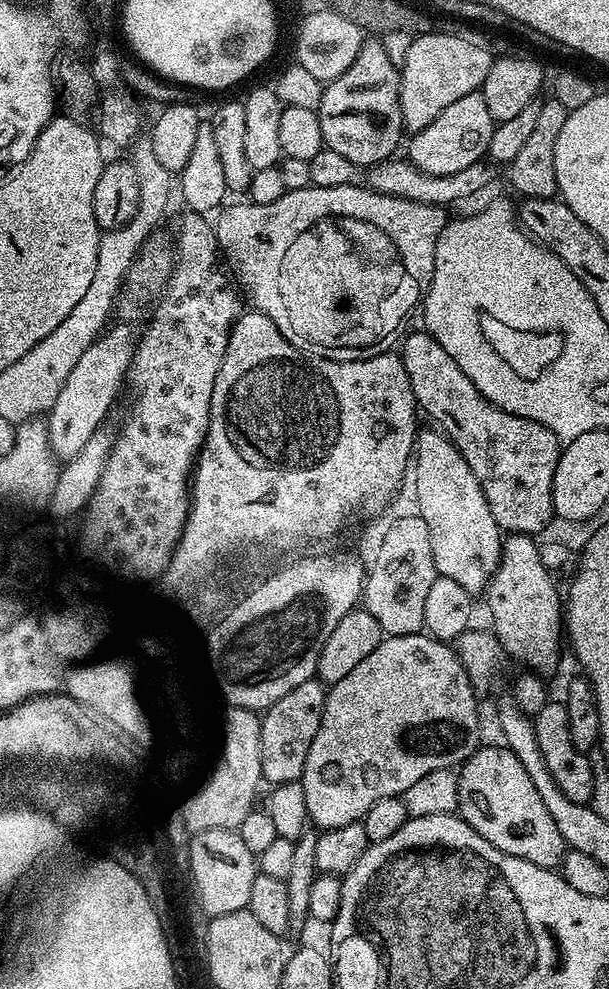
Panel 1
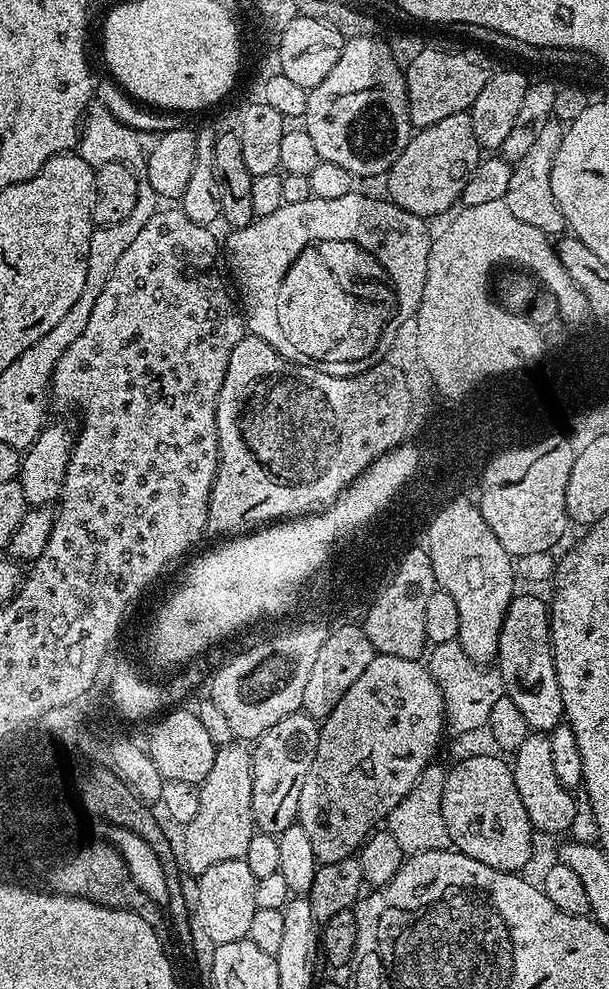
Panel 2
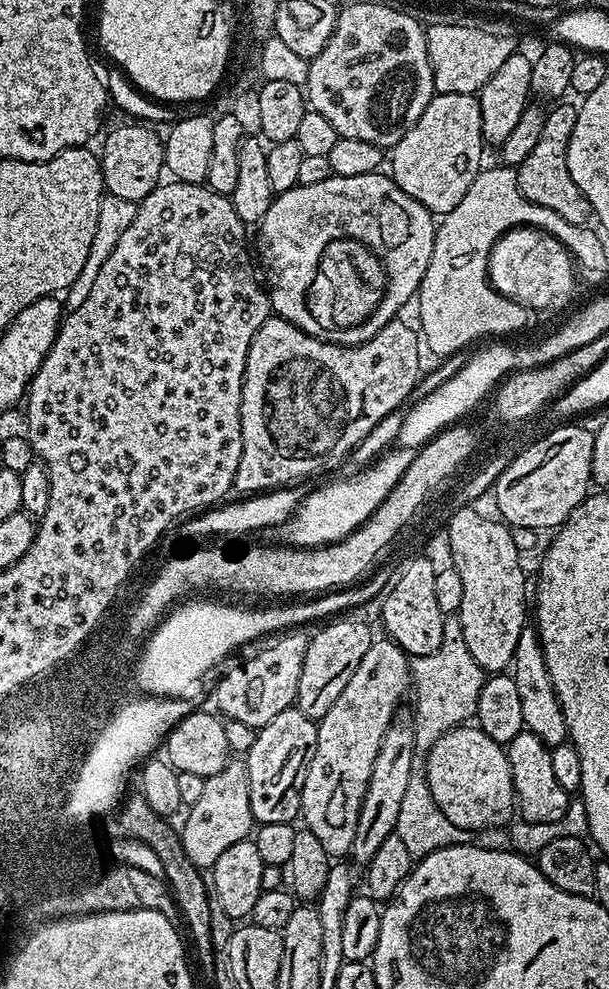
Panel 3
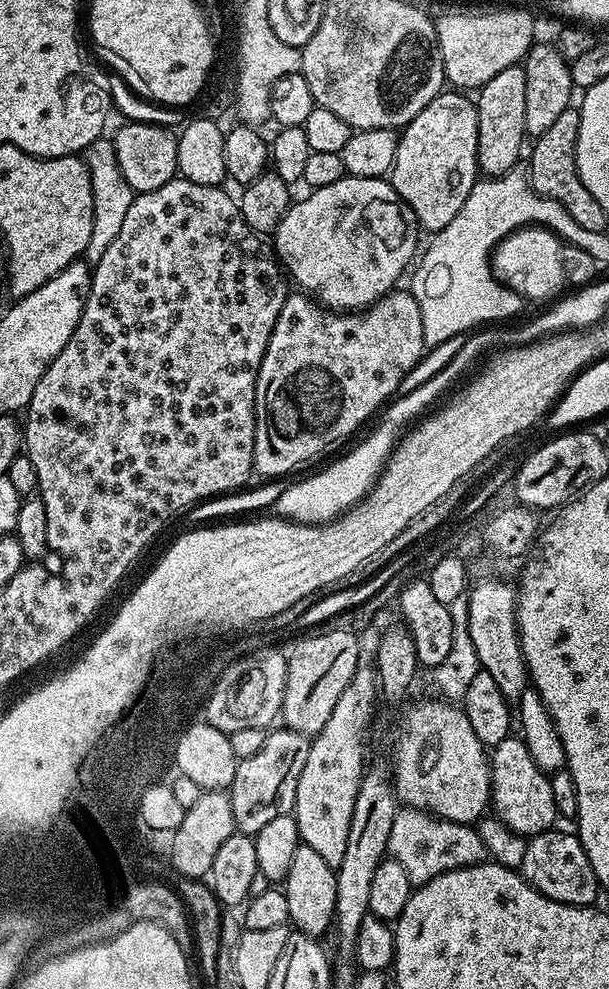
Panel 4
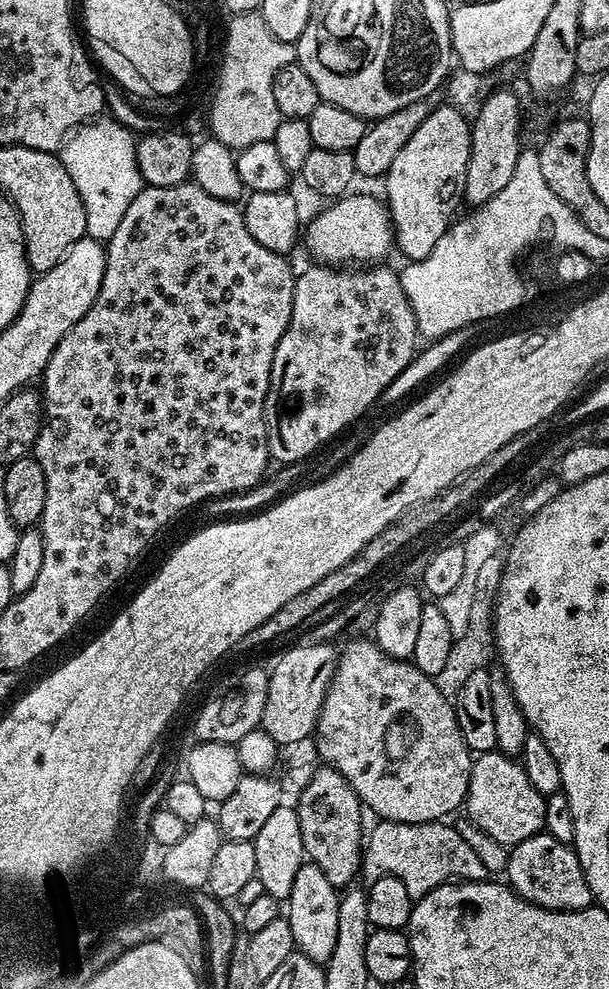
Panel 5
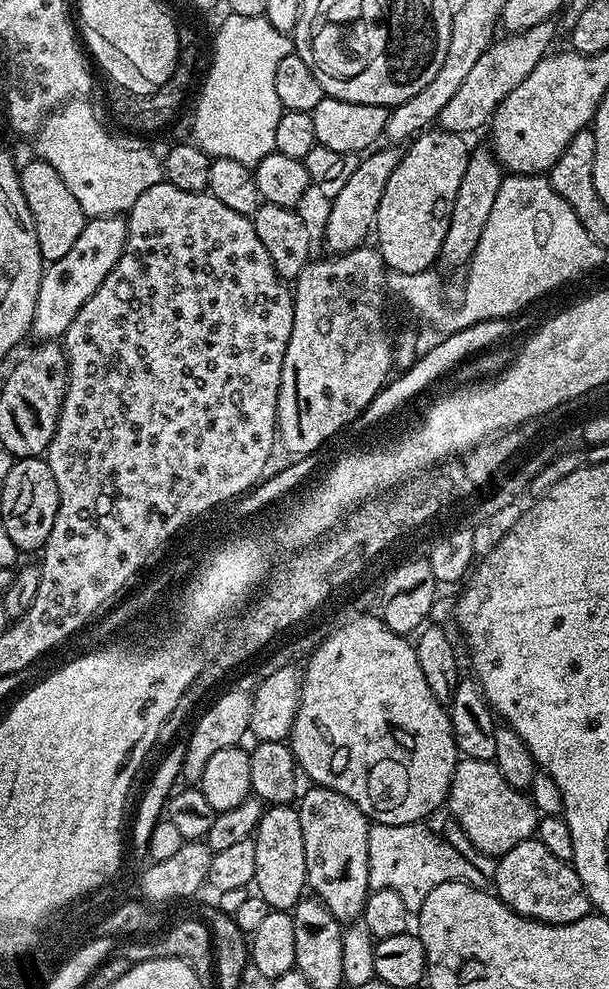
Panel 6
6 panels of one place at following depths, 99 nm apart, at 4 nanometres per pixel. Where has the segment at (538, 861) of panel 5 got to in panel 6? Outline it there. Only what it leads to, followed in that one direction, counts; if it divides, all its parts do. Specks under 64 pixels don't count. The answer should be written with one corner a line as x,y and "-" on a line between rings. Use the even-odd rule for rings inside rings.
535,838
514,846
514,850
496,860
494,892
518,914
547,924
578,922
590,912
588,895
575,868
567,860
554,858
554,854

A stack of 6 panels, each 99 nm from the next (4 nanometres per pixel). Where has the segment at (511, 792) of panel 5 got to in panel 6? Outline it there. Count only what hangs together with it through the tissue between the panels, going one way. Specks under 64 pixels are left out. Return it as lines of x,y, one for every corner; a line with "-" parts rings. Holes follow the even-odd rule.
469,756
457,759
456,769
450,782
446,809
451,819
474,842
478,850
499,858
505,856
514,846
533,839
536,835
538,813
531,795
510,786
506,778
491,760
479,760

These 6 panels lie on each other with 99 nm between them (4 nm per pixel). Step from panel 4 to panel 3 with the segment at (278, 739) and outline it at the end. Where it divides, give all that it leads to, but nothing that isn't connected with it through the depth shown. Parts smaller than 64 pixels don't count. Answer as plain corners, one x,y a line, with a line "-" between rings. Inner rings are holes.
295,706
282,710
278,718
257,731
254,746
250,746
246,754
250,810
257,825
270,822
292,824
300,816
302,786
317,742
317,721
311,720

